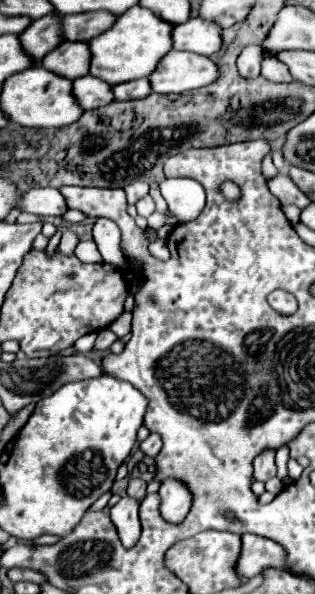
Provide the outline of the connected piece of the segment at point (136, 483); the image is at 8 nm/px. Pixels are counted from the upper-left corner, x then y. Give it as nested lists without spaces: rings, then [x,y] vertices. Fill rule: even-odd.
[[[132,478],[128,484],[128,496],[142,502],[146,498],[146,482],[142,478]]]

